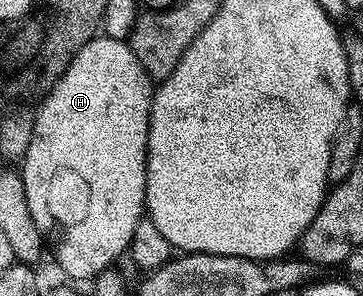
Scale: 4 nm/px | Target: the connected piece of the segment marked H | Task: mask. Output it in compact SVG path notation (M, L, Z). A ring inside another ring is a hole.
M99 34L76 57L72 57L72 65L56 81L53 89L44 96L40 106L33 116L34 132L31 137L31 144L28 145L27 153L20 162L20 174L24 181L24 197L28 201L28 209L32 221L40 229L43 240L54 250L54 259L58 262L58 267L70 279L93 280L102 271L113 268L118 262L117 259L127 254L131 248L133 235L136 233L137 223L144 217L146 206L146 146L148 145L148 129L150 128L150 106L154 100L154 89L156 83L140 65L136 53L132 53L129 42L126 39L111 39L109 35Z

